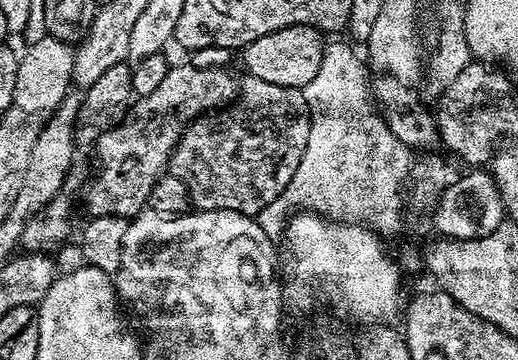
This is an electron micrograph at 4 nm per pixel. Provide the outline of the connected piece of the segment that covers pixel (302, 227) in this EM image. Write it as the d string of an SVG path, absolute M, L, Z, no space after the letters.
M300 211L298 214L292 215L286 221L286 227L281 235L281 276L286 281L285 288L289 296L289 304L296 308L299 312L307 312L314 306L315 300L328 300L331 303L331 308L339 316L364 316L364 321L367 322L391 322L395 319L394 316L401 312L401 300L399 304L399 274L401 275L401 268L398 263L387 258L387 252L383 249L384 242L381 236L376 231L367 229L361 224L352 224L349 222L340 222L333 219L328 219L325 216L315 215L311 211Z

